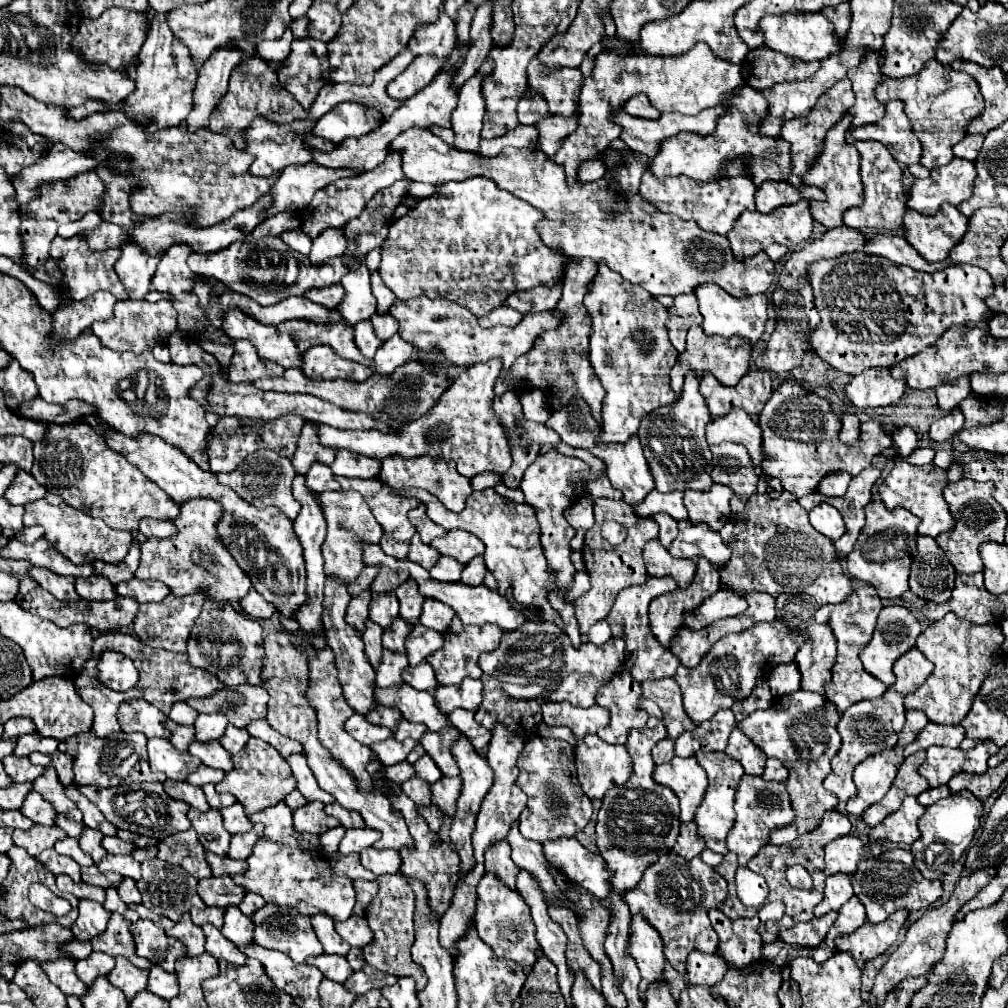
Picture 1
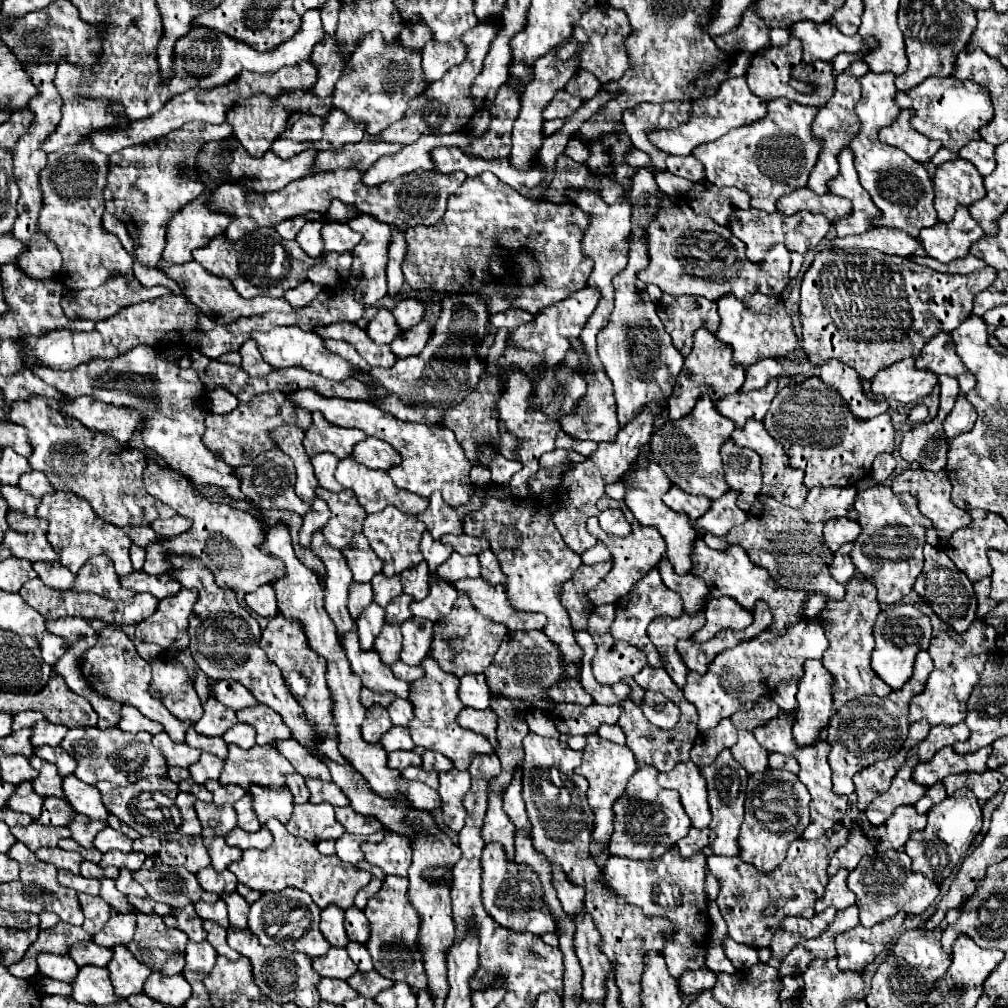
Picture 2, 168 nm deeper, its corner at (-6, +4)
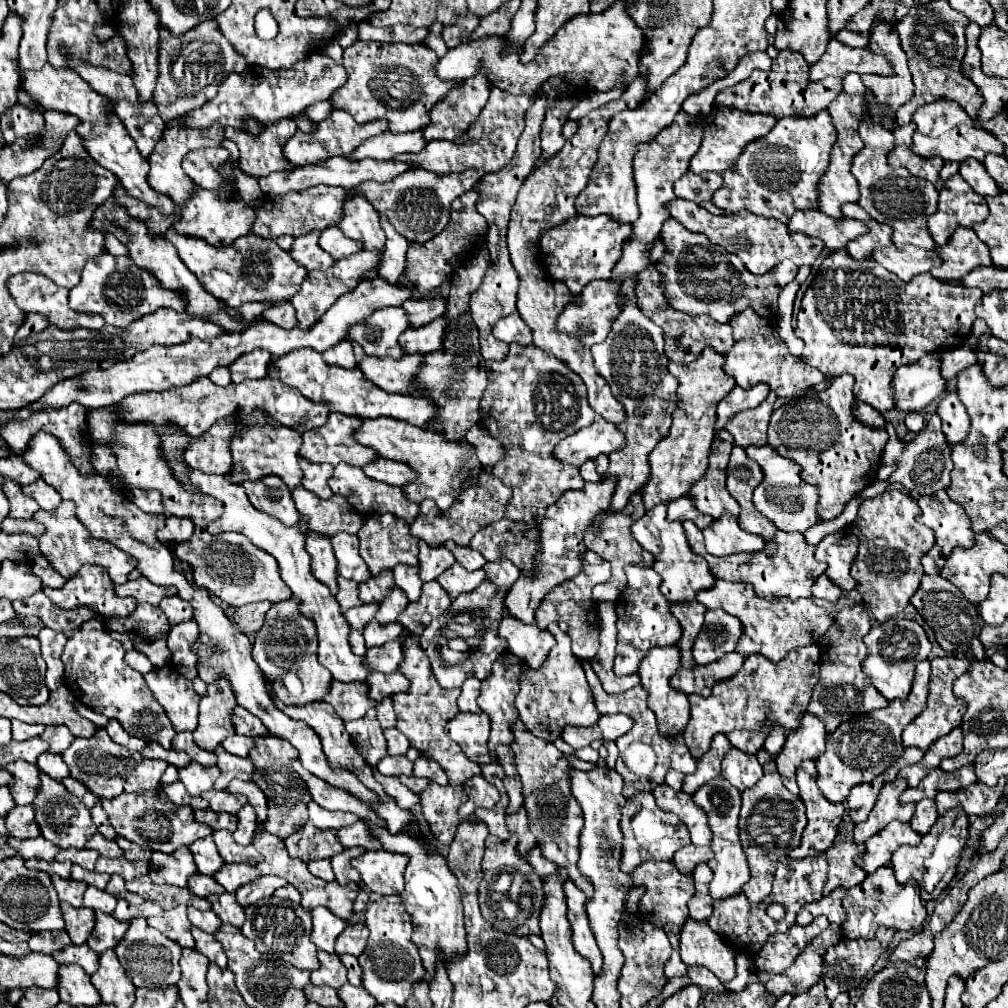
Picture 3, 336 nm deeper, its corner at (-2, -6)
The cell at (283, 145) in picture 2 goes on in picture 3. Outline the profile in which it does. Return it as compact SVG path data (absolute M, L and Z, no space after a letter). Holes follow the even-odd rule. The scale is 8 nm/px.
M332 111L332 115L324 121L318 123L318 131L314 135L302 135L302 131L296 131L294 137L290 137L284 145L284 155L294 163L294 165L308 165L308 163L322 163L334 155L350 155L362 141L380 135L386 131L386 121L370 121L364 125L358 125L352 115L346 111Z

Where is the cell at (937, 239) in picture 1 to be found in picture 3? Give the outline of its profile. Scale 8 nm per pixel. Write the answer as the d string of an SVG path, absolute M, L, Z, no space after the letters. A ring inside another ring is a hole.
M960 227L958 231L954 231L950 243L946 243L946 247L938 247L936 251L938 255L942 255L942 267L930 273L942 281L960 281L972 269L992 265L988 247L972 229L966 231L964 227Z

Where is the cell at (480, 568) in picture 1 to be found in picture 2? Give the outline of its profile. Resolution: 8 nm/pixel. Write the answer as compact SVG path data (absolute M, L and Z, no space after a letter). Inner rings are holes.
M490 549L482 551L482 553L478 553L478 559L480 559L480 567L482 567L482 579L490 581L492 585L502 583L502 579L506 575L500 571L500 565L498 565L498 559L494 557L494 553Z

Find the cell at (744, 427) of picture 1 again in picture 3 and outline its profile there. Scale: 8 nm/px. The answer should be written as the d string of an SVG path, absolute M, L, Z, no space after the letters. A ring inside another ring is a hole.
M748 447L746 453L750 455L750 459L758 461L758 465L764 469L764 481L760 487L754 489L754 505L758 507L758 511L762 515L766 515L772 523L776 523L776 527L780 531L798 531L804 533L808 527L816 525L818 519L818 491L816 487L810 484L802 483L802 467L798 467L798 463L780 457L772 447Z

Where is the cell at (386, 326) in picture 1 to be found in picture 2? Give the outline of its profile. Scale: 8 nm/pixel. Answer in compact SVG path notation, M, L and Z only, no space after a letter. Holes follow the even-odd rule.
M404 299L404 301L396 303L396 307L390 309L390 311L392 311L394 319L398 321L400 329L404 331L404 329L410 329L410 327L414 327L416 323L420 323L424 307L422 307L416 299Z

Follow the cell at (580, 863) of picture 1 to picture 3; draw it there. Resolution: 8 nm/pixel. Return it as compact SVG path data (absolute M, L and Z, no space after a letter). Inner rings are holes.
M654 861L654 863L644 863L642 867L636 867L632 873L634 879L634 887L638 885L646 885L646 893L644 893L644 901L646 903L646 919L650 919L654 925L662 927L666 931L666 935L670 937L672 943L672 955L664 967L666 977L676 977L676 975L684 975L688 971L688 967L682 963L680 955L678 955L678 935L682 929L682 921L686 921L688 917L688 901L694 897L694 879L692 875L682 875L678 873L678 869L674 867L674 863L670 861Z

